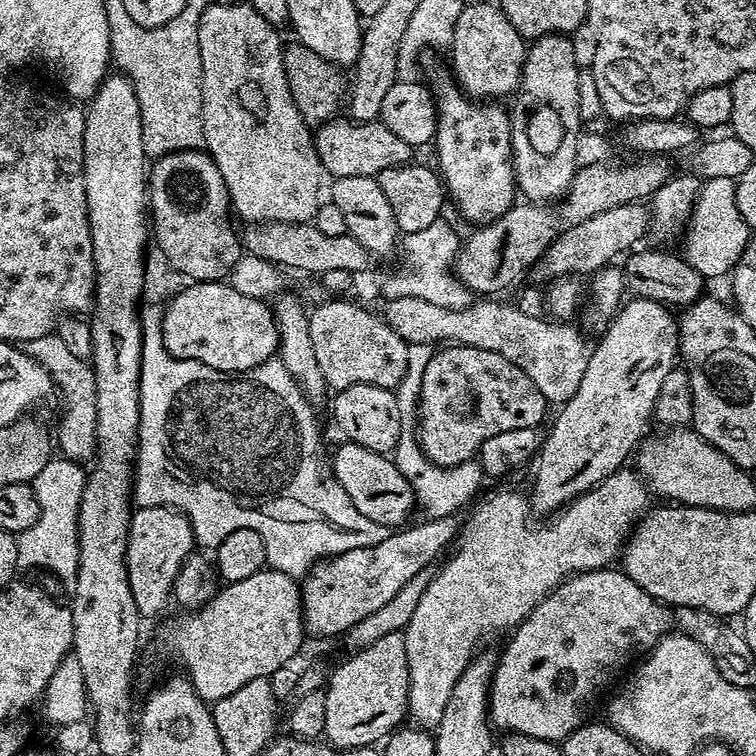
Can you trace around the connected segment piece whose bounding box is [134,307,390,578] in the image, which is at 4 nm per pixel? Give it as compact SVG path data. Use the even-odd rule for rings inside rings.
M145 307L142 312L142 327L144 329L144 345L142 346L142 366L140 367L140 442L138 445L138 455L134 465L134 500L140 508L162 508L165 506L176 506L180 500L180 492L176 489L176 480L188 484L191 480L196 480L199 476L208 476L208 480L220 492L225 492L225 496L216 496L213 500L207 500L204 496L192 492L185 502L183 511L191 517L194 532L194 540L197 545L200 544L208 550L214 550L226 538L226 534L233 528L249 528L258 534L262 534L262 542L266 546L267 567L273 572L281 572L293 578L304 578L315 569L316 565L325 558L338 557L350 550L372 547L382 542L389 536L389 529L383 524L370 522L350 502L350 494L342 490L342 486L336 477L333 476L330 467L329 457L324 457L324 444L320 441L320 428L316 425L316 416L312 413L314 408L313 401L304 395L300 389L300 384L290 374L290 370L281 362L279 358L273 358L262 362L256 368L251 368L249 372L239 374L229 374L219 372L210 366L206 366L197 360L179 360L174 358L164 349L164 339L162 338L162 319L161 309ZM244 488L244 504L236 495ZM208 516L216 520L221 516L224 519L224 526L221 528L204 528L208 524Z

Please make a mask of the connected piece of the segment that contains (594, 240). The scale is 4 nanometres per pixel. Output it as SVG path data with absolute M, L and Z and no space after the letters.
M640 202L614 206L614 210L602 210L602 214L594 214L594 218L586 218L586 222L561 234L532 265L530 276L536 280L551 281L553 278L572 278L580 274L576 272L591 274L609 267L619 252L627 253L639 245L636 243L643 238L644 232L646 236L646 225L649 220L649 209Z

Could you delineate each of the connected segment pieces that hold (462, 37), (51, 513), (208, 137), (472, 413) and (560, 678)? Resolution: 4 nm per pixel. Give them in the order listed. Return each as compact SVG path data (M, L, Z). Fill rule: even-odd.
M465 3L462 14L458 14L458 26L454 26L450 51L455 79L469 96L504 98L500 96L511 97L515 93L524 65L526 41L510 26L510 18L495 3Z
M53 458L48 461L32 481L39 504L39 521L29 530L19 533L16 559L17 567L44 568L54 572L61 582L75 591L77 586L78 554L80 553L80 538L77 528L77 516L80 513L82 490L85 489L87 473L83 465L72 460Z
M209 3L200 16L200 29L198 30L198 46L202 58L202 126L204 127L204 148L218 166L222 178L226 182L228 199L235 215L241 216L248 224L306 224L315 217L322 203L320 197L320 176L325 175L325 170L320 164L316 153L316 141L310 125L304 121L298 106L292 97L292 87L288 85L288 75L284 69L285 45L280 44L277 29L258 10L252 8L251 3L244 4L216 4Z
M444 346L439 351L433 355L424 376L418 381L418 439L421 450L431 464L453 468L473 459L486 438L494 438L494 434L502 434L506 430L533 427L532 404L543 405L545 398L522 374L522 370L514 366L514 362L506 362L500 352L481 348Z
M616 566L606 568L595 568L589 572L578 572L574 576L569 576L563 584L559 584L555 590L548 593L548 597L534 609L529 616L511 633L512 641L504 648L504 653L500 656L500 666L490 680L490 720L497 729L508 728L509 733L519 734L521 736L533 736L536 740L550 740L553 742L563 741L565 736L577 727L580 712L580 703L583 702L584 696L588 696L596 688L596 679L600 676L600 668L616 668L623 660L631 658L635 652L647 654L651 652L653 646L660 641L663 636L669 635L668 612L662 600L656 600L642 588L638 582L634 582L627 572Z

